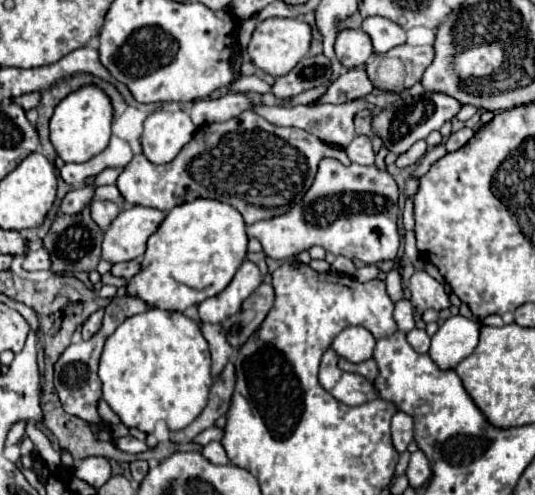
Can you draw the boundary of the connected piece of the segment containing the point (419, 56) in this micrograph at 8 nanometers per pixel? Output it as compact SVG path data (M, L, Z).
M401 44L401 46L395 46L391 50L391 54L397 56L397 58L403 58L403 60L409 60L409 72L407 72L405 84L407 84L407 88L411 88L413 84L417 84L421 80L421 74L431 64L435 52L433 52L433 46L407 46L407 44Z

